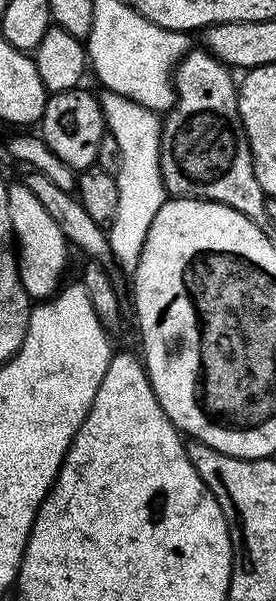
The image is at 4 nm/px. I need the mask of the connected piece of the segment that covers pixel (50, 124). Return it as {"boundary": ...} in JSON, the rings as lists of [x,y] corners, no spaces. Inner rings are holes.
{"boundary":[[[82,89],[49,93],[38,123],[39,137],[44,139],[50,152],[54,152],[54,156],[58,156],[62,164],[77,172],[96,165],[98,148],[102,145],[102,136],[106,132],[104,109],[100,106],[100,98]]]}

